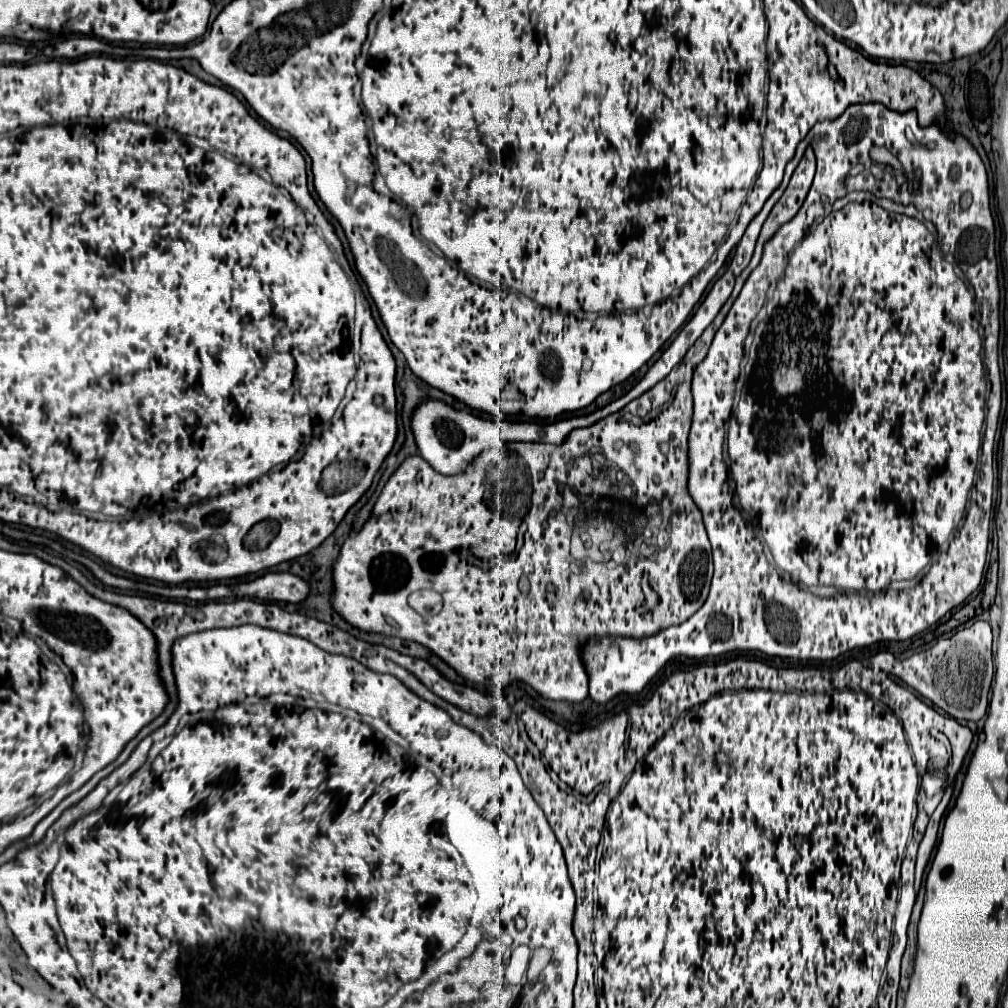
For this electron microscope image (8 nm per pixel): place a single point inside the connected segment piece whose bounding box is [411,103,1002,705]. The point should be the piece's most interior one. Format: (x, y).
(858, 497)

